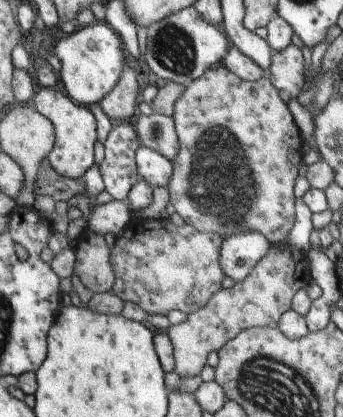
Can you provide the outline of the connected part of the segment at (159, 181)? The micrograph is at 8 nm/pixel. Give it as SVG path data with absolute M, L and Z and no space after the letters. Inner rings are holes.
M140 145L136 161L140 178L145 178L152 187L168 188L171 178L174 177L174 163L171 160L151 148Z

